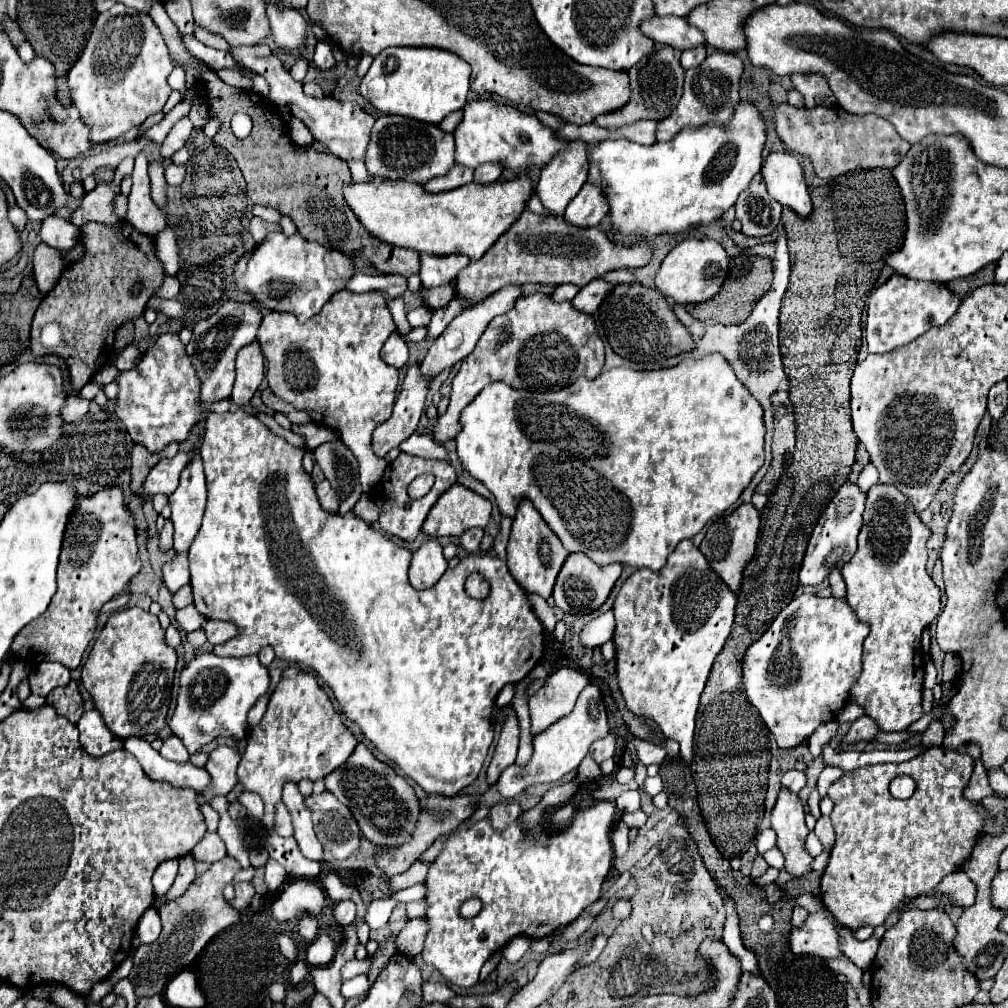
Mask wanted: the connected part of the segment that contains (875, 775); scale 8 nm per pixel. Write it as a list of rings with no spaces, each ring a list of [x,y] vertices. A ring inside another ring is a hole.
[[[931,746],[913,760],[901,764],[875,764],[845,772],[829,788],[829,798],[835,802],[831,822],[837,840],[821,878],[821,898],[825,908],[831,910],[843,926],[879,926],[903,900],[919,898],[923,894],[937,898],[937,910],[949,912],[955,908],[949,896],[935,892],[935,888],[947,874],[965,868],[977,842],[987,836],[987,824],[993,822],[989,810],[981,802],[967,800],[963,794],[973,770],[975,762],[969,758],[969,754],[959,754],[957,750],[949,750],[945,746]],[[901,774],[907,774],[917,782],[913,796],[907,800],[897,800],[889,792],[891,780]]]

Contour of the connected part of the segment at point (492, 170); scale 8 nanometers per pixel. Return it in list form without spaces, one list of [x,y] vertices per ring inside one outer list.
[[[483,164],[479,168],[475,168],[475,184],[491,184],[501,176],[501,166],[499,164]]]

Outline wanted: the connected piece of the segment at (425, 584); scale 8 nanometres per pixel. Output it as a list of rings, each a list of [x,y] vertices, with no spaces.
[[[427,540],[417,552],[413,552],[409,582],[415,590],[427,590],[439,582],[447,570],[443,546],[437,540]]]

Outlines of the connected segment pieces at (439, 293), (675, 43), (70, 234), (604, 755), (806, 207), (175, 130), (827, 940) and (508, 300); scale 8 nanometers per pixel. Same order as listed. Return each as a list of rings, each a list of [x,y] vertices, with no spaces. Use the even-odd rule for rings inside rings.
[[[451,284],[449,286],[441,286],[441,288],[433,288],[433,290],[421,290],[421,298],[425,298],[427,304],[433,310],[445,306],[453,296],[455,296],[455,288]]]
[[[655,16],[651,20],[645,20],[641,24],[641,32],[655,40],[657,44],[665,44],[677,50],[689,50],[697,46],[707,46],[705,44],[705,34],[697,30],[695,26],[689,26],[685,18],[669,18],[669,16]]]
[[[53,214],[41,222],[41,240],[57,250],[71,250],[77,244],[79,228],[69,224],[65,218]]]
[[[609,734],[609,736],[605,736],[603,740],[593,742],[593,746],[591,746],[589,752],[591,752],[593,760],[595,760],[597,764],[601,764],[603,760],[615,756],[615,746],[617,746],[617,738],[615,738],[613,734]]]
[[[769,152],[761,166],[761,176],[769,196],[781,206],[793,208],[801,216],[811,214],[811,198],[803,178],[803,168],[789,152]]]
[[[183,116],[181,120],[177,120],[175,126],[171,128],[169,136],[167,136],[165,142],[161,144],[161,156],[163,156],[163,158],[169,158],[169,156],[173,156],[179,148],[183,148],[185,142],[187,142],[187,138],[189,138],[189,134],[191,134],[191,130],[193,130],[193,124],[191,124],[191,120],[189,120],[187,116]]]
[[[809,914],[803,928],[791,930],[791,950],[795,954],[813,954],[821,958],[843,958],[839,934],[825,914]]]
[[[503,286],[501,290],[497,290],[495,294],[491,294],[489,298],[485,298],[483,302],[479,302],[479,304],[475,304],[473,308],[465,310],[463,314],[459,314],[459,316],[447,326],[447,330],[435,340],[435,344],[431,346],[431,350],[427,352],[427,356],[421,360],[421,370],[423,370],[423,374],[425,374],[425,376],[439,376],[445,368],[449,368],[449,366],[453,366],[455,362],[463,360],[463,358],[475,348],[475,344],[477,344],[477,340],[481,338],[481,334],[485,332],[487,324],[489,324],[495,316],[505,314],[505,312],[513,306],[513,302],[515,302],[519,296],[521,296],[521,286]]]

